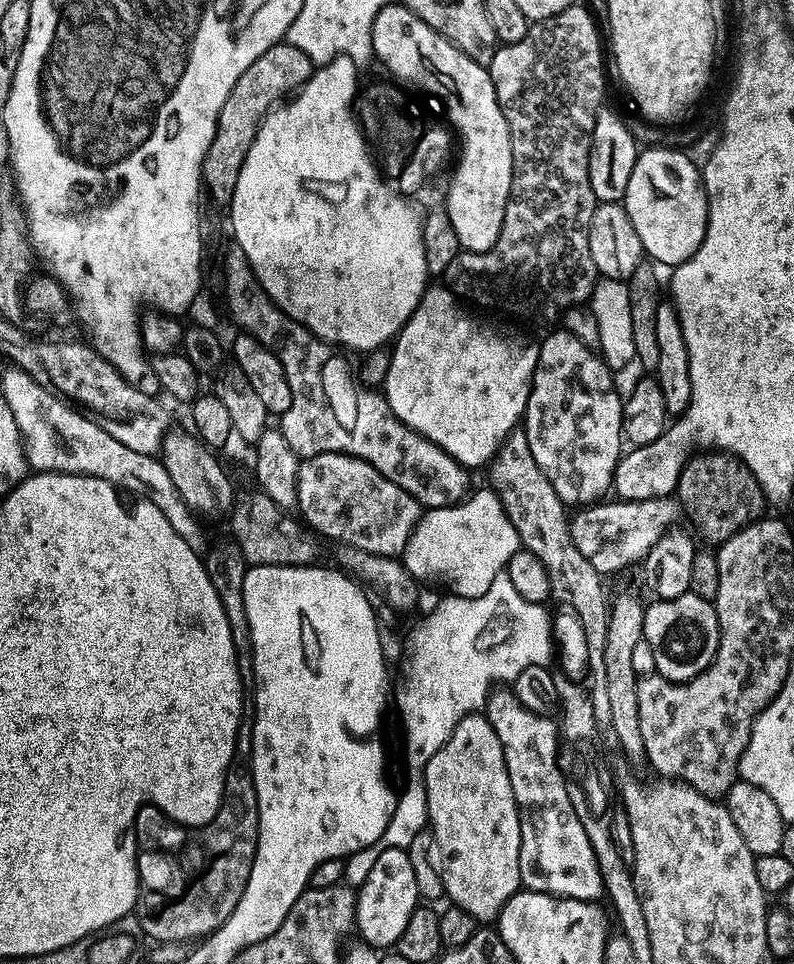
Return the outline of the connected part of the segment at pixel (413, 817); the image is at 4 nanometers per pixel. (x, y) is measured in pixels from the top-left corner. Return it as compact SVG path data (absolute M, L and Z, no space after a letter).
M502 571L490 582L490 590L478 598L465 596L443 597L432 608L432 613L421 624L416 624L408 632L404 640L404 677L400 680L400 689L394 692L394 708L400 711L400 724L404 727L404 764L408 767L408 781L404 789L399 789L394 814L390 814L390 822L386 822L386 830L382 830L382 838L368 848L356 852L344 860L343 883L348 886L359 886L366 882L366 874L370 874L376 859L386 850L395 848L409 849L417 843L416 835L429 827L428 803L426 802L426 782L424 767L446 746L450 734L454 734L454 726L462 722L464 716L479 713L488 703L491 686L495 680L513 682L528 666L545 663L548 655L554 652L552 621L550 612L544 604L526 602L518 590L514 590L507 571Z

